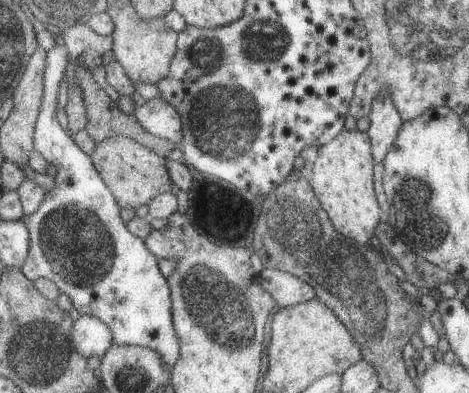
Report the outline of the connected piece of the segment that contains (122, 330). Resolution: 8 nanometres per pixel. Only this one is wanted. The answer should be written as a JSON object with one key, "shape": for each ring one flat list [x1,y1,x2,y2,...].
{"shape":[[58,46,57,48,48,51,48,65,46,68,46,81,45,81,45,92,43,97,42,109,40,110,40,115,36,124,36,149,45,156,45,158,50,162,51,167,54,167,57,172,55,173,56,183,54,189,51,191,46,191,46,197,43,204,39,207,38,211,35,211,32,215,25,215,22,219,27,223,30,228,31,233,31,248,30,256,27,257,25,264,23,264,23,272,32,281,37,281,38,278,45,277,56,282,56,285,61,289,61,292,68,295,70,300,73,302,74,307,81,315,89,315,92,317,97,317,107,323,107,326,111,327,114,334,114,342,118,345,135,345,140,347,147,347,151,350,155,350,161,355,167,370,172,370,171,374,179,362,182,346,178,337,178,332,176,331,174,325,174,302,172,299,172,288,170,282,166,275,163,274,162,268,160,266,160,259,147,248,147,244,142,238,135,236,130,228,127,228,126,222,123,221,123,216,121,216,121,207,119,206,118,199,115,198,113,191,107,186,107,183,103,180,102,175,95,166,92,155,89,156,86,152,83,152,75,140,68,136,67,132,63,130,63,126,58,121,58,107,57,100,59,100,59,84,65,76,65,71,68,68,69,58,67,58,67,53,69,55,69,50,66,48]]}

